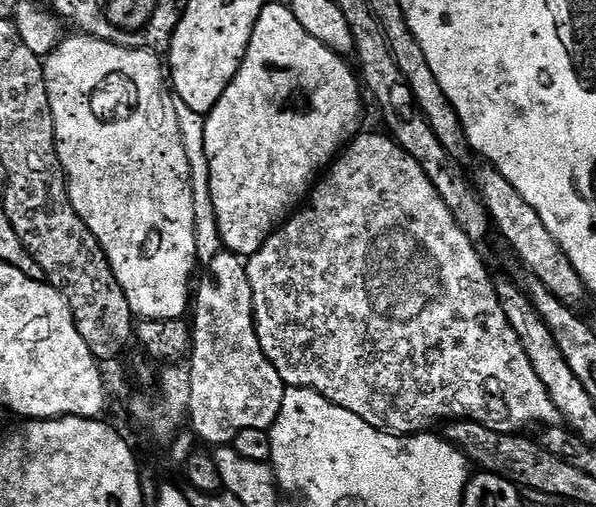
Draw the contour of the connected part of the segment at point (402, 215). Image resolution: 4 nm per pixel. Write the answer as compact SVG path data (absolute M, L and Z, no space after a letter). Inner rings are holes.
M362 131L345 145L324 175L314 183L304 203L276 232L266 238L254 256L248 257L245 269L251 282L253 317L255 330L259 334L259 346L263 346L263 354L267 354L271 366L279 370L279 378L285 385L290 388L313 388L335 406L351 410L351 414L363 418L363 422L382 432L408 436L424 433L432 429L429 428L432 424L474 420L487 426L487 430L521 434L529 430L532 424L558 422L555 402L551 400L551 394L547 394L547 386L539 382L539 374L535 374L527 358L527 350L523 350L523 342L519 342L519 334L511 330L511 322L507 322L507 314L503 314L494 277L489 277L489 268L477 252L480 252L478 245L473 244L456 221L419 162L405 153L391 135L380 136L377 132Z

